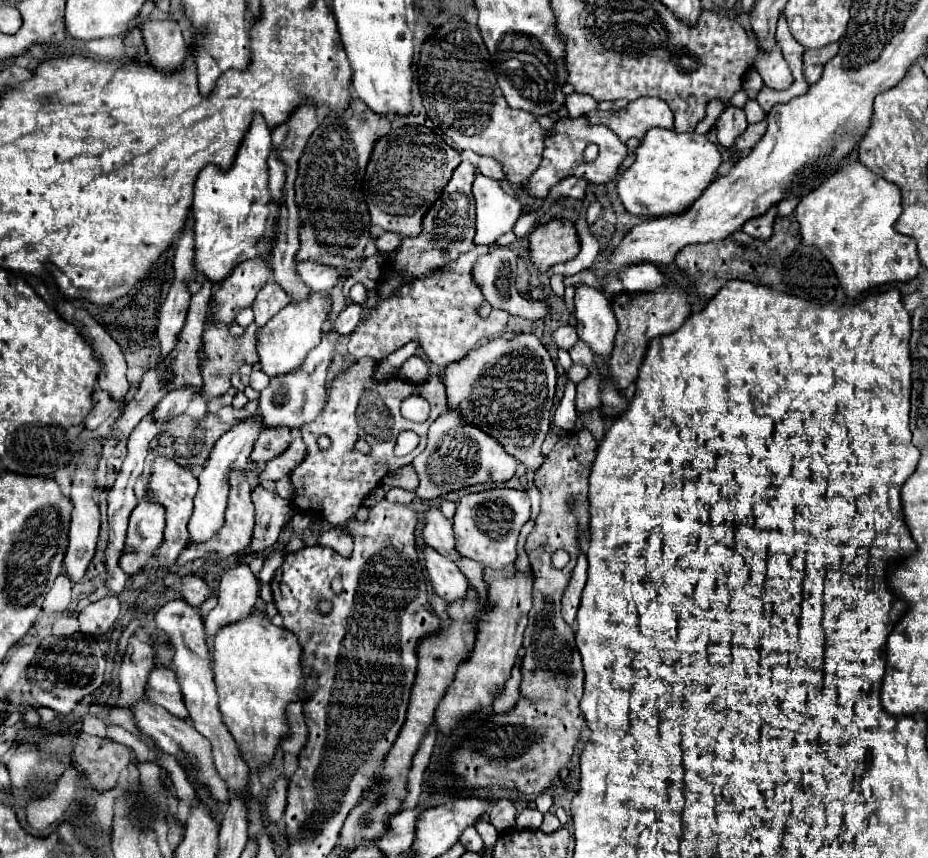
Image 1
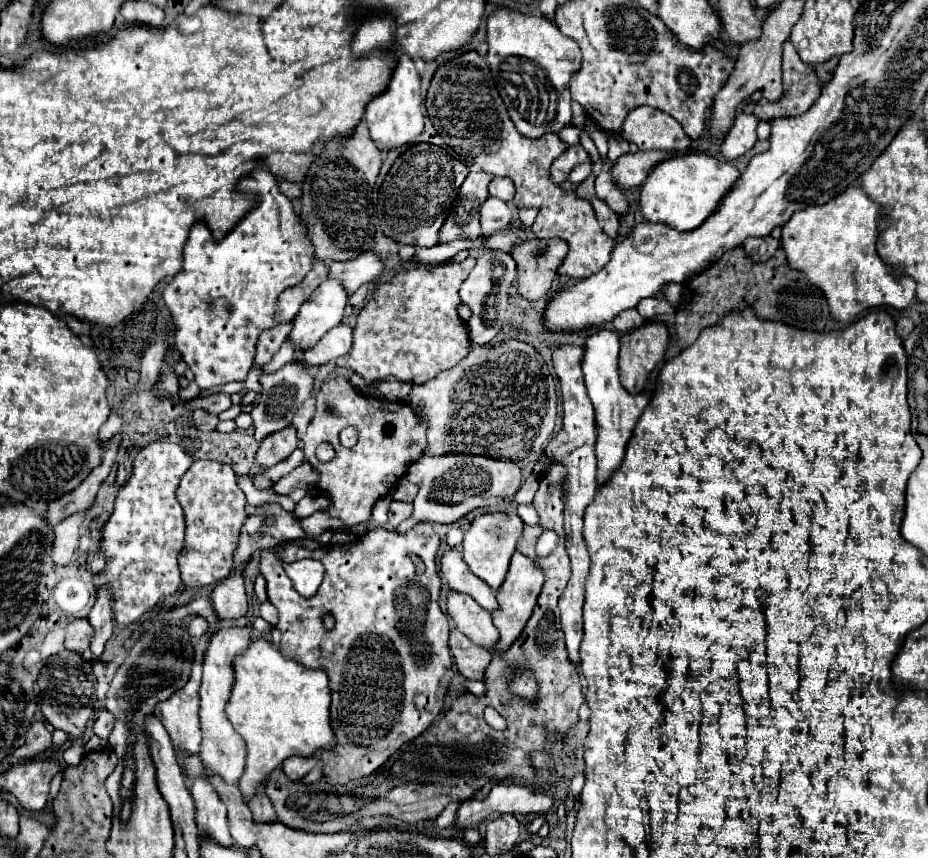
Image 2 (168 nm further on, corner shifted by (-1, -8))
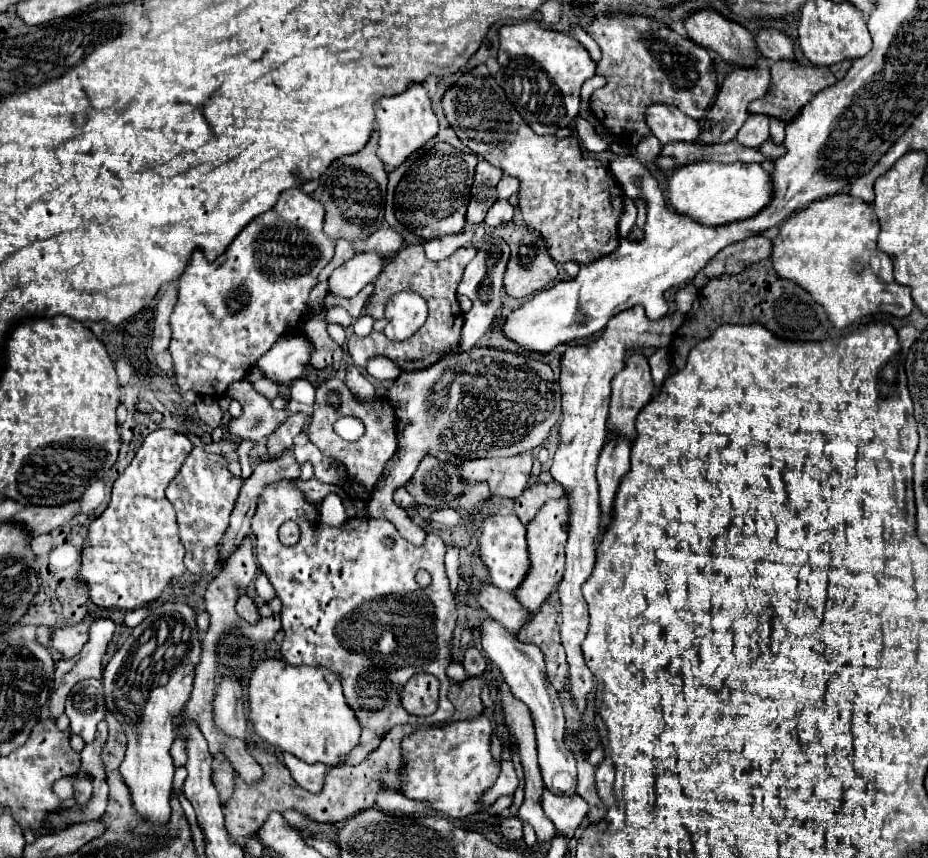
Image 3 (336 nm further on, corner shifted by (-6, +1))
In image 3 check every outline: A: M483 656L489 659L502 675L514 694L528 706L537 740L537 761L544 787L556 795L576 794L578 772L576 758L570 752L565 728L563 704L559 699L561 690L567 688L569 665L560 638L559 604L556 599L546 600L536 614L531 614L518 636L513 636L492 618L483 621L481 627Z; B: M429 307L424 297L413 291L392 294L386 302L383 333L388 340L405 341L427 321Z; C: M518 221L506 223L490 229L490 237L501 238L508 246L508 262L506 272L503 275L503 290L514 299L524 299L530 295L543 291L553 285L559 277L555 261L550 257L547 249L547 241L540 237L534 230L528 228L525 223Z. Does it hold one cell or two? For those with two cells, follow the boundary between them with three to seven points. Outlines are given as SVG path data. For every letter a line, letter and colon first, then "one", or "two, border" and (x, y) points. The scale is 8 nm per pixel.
A: two, border (516, 637), (522, 642), (534, 644), (541, 651), (546, 678), (557, 692)
B: one
C: one

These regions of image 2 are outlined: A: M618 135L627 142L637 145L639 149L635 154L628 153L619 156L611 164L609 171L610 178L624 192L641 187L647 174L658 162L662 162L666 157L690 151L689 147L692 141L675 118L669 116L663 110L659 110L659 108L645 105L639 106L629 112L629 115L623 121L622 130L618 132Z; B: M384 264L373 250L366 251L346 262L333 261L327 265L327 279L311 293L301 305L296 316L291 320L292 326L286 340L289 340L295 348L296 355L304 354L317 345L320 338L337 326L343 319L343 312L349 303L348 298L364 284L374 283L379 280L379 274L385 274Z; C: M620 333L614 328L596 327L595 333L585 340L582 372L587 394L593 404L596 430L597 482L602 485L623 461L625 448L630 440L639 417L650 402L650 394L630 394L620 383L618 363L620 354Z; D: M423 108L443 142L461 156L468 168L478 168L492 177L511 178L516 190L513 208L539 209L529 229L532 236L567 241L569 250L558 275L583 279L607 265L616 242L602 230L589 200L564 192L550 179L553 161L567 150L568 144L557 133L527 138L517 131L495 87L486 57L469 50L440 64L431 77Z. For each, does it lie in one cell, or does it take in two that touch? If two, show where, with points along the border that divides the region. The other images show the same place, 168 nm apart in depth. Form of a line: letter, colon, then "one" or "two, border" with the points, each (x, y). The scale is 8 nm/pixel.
A: two, border (639, 151), (670, 150), (676, 152)
B: two, border (327, 279), (336, 279), (348, 297)
C: one
D: one

